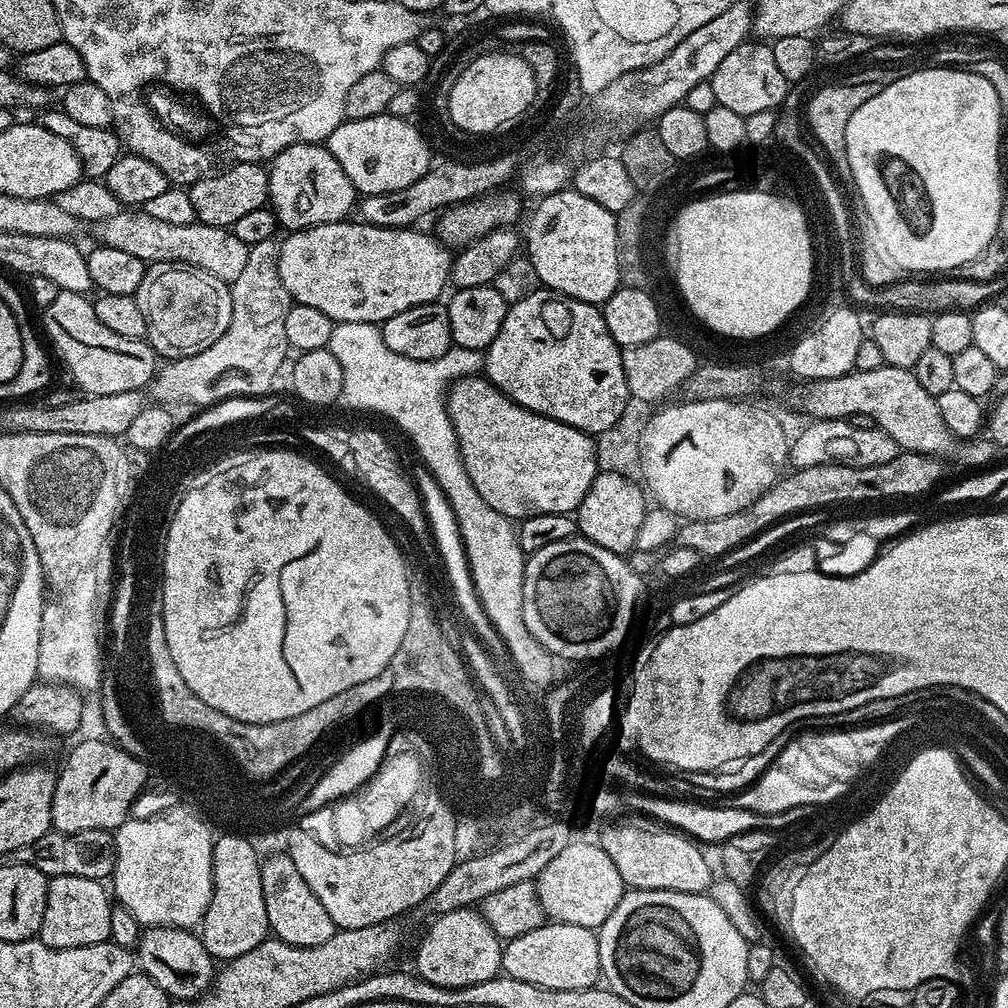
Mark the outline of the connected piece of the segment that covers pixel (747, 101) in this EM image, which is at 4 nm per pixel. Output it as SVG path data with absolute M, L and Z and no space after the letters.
M745 42L737 46L727 58L714 70L711 82L714 88L714 98L717 104L727 106L744 117L758 114L758 110L779 109L787 96L790 82L782 78L782 70L774 63L771 47L764 42L752 44Z

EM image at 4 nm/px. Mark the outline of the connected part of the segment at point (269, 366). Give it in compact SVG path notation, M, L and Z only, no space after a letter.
M275 239L260 240L249 247L246 267L230 284L232 317L230 326L226 326L226 334L198 354L168 360L165 368L164 365L157 367L155 376L146 388L147 395L152 395L157 405L209 406L225 397L262 397L273 391L272 383L284 359L286 364L290 356L286 342L286 314L294 303L286 286L282 286L277 263L278 244Z

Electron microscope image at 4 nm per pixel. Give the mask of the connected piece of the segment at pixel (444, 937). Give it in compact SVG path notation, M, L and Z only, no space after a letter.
M459 908L435 917L417 952L417 975L443 988L461 988L499 975L503 967L503 945L492 927L474 908Z

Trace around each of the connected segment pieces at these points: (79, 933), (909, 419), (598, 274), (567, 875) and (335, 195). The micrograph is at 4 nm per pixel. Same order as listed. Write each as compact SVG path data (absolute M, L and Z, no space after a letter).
M53 876L48 881L46 914L42 914L38 938L51 948L77 948L101 944L113 935L111 903L113 904L113 901L110 899L109 889L99 880Z
M883 366L865 372L851 371L838 378L825 380L800 380L797 388L788 392L788 400L800 408L804 418L812 420L846 420L854 414L867 414L875 427L881 428L897 446L906 452L917 452L923 456L953 456L968 470L980 470L991 465L998 447L989 438L964 438L959 440L942 422L935 396L926 394L911 368L889 368Z
M574 190L555 192L537 204L528 220L526 257L534 264L539 283L561 296L603 306L621 287L617 213Z
M580 839L558 858L552 859L542 870L535 881L538 902L542 902L542 910L549 921L570 926L582 926L598 930L614 914L614 906L624 896L626 885L620 868L614 866L610 854L600 847L599 843L587 844L587 839Z
M323 143L292 144L273 156L267 165L268 170L268 204L276 211L276 220L282 227L288 228L289 233L299 232L302 228L313 228L319 224L333 224L345 219L348 211L355 209L358 204L356 187L346 178L346 170L338 166L338 158L330 154Z

